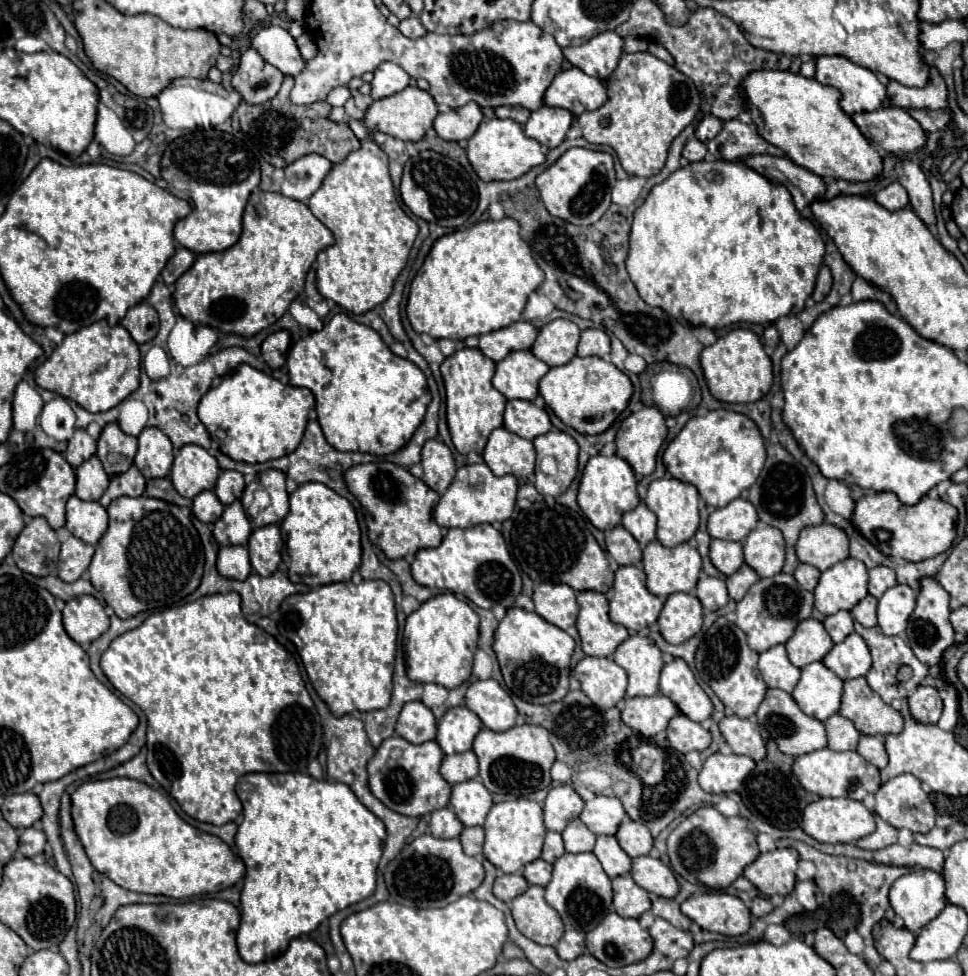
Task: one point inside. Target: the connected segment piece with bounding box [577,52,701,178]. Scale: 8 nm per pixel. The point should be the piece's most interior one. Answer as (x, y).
(650, 102)

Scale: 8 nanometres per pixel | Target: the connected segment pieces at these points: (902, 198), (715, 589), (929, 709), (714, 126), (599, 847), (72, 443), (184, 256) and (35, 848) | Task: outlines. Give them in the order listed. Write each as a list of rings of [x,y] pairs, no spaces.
[[[891,182],[887,184],[885,188],[881,188],[875,196],[875,200],[885,206],[887,210],[899,210],[899,208],[905,208],[909,204],[909,198],[907,198],[907,192],[905,188],[899,184],[899,182]]]
[[[701,576],[695,588],[695,594],[699,598],[699,602],[703,604],[705,610],[719,610],[729,602],[727,596],[727,588],[725,582],[721,578],[711,578],[711,576]]]
[[[919,686],[915,694],[909,696],[909,710],[919,724],[937,724],[943,710],[939,692],[931,686]]]
[[[705,116],[701,122],[699,122],[699,126],[697,126],[697,130],[695,130],[695,136],[703,142],[703,144],[707,144],[711,138],[715,138],[717,134],[719,134],[719,130],[721,130],[721,120],[719,118],[715,118],[715,116]]]
[[[597,836],[597,844],[593,848],[593,854],[601,862],[605,874],[609,878],[627,874],[631,870],[631,858],[621,850],[615,836]]]
[[[75,430],[73,438],[67,444],[65,460],[71,464],[71,468],[77,468],[81,462],[91,458],[95,450],[97,450],[97,442],[85,430]]]
[[[177,248],[177,252],[169,258],[167,266],[165,266],[163,272],[161,272],[163,282],[165,282],[165,284],[173,284],[173,282],[193,264],[193,260],[195,260],[195,254],[193,254],[191,250],[187,250],[187,248]]]
[[[33,826],[25,828],[21,834],[19,834],[19,854],[27,856],[27,858],[33,858],[35,854],[41,854],[43,848],[45,848],[45,834]]]

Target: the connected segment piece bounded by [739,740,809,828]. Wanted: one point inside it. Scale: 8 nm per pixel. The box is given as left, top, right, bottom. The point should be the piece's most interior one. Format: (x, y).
(771, 792)

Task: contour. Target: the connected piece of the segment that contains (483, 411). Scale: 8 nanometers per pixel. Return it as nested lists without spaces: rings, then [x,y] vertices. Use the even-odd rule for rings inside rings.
[[[461,348],[455,354],[447,356],[441,364],[441,376],[447,394],[447,424],[451,440],[457,452],[463,456],[467,456],[469,452],[483,452],[491,430],[503,424],[503,410],[507,398],[491,384],[493,374],[495,362],[487,358],[479,348]]]

